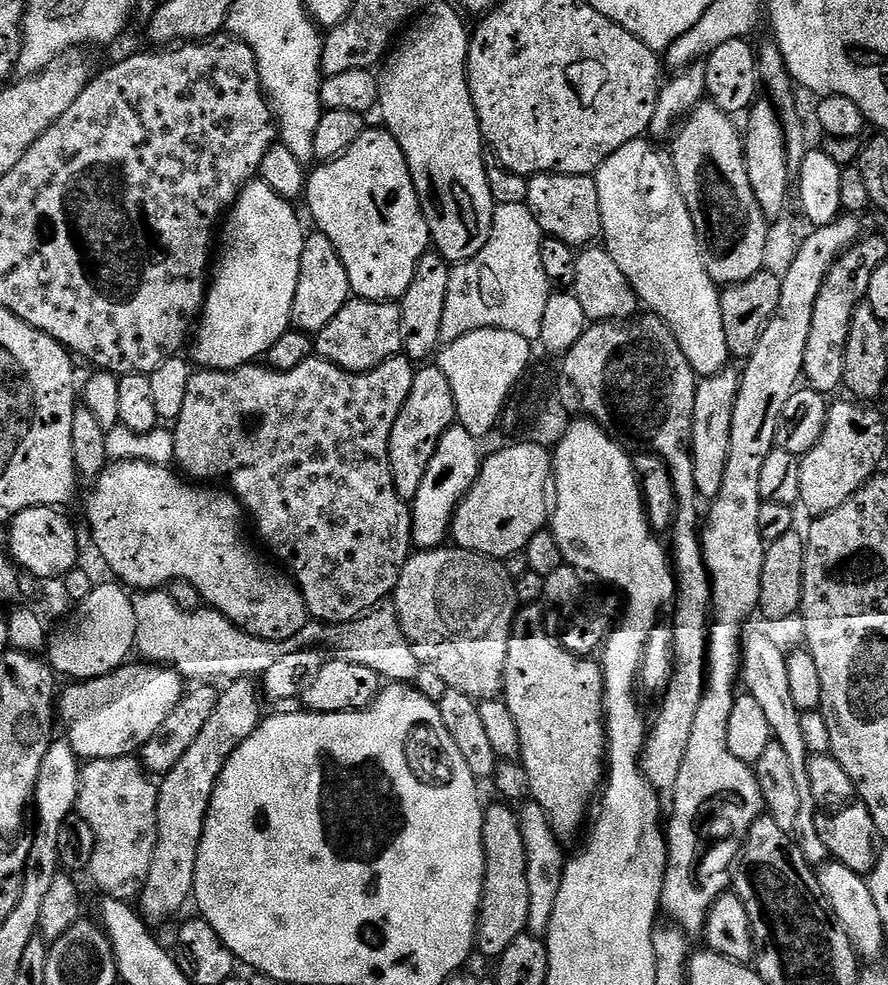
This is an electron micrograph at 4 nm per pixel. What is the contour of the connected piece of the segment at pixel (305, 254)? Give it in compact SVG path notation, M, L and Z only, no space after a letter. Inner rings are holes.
M319 230L309 231L302 246L302 266L298 270L298 290L294 290L291 327L309 334L321 332L326 322L346 306L351 292L346 266L342 266L342 258L338 258L334 242Z

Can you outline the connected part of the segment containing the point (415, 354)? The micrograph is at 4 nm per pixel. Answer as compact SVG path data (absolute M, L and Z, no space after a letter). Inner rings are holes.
M429 250L424 253L414 270L414 278L410 278L410 286L406 294L398 301L400 305L400 329L403 355L413 362L424 362L427 356L435 357L442 341L442 313L446 310L446 290L450 290L450 274L452 268L439 252Z

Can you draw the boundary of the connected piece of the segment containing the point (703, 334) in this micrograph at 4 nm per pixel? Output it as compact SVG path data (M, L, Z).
M641 138L622 146L622 150L614 150L614 154L610 154L610 158L606 158L606 162L602 162L594 174L598 186L602 244L607 248L610 258L618 262L618 270L626 274L641 305L674 334L678 346L682 346L682 354L686 354L686 362L690 362L697 377L713 376L730 364L726 330L722 326L721 289L710 278L702 262L690 210L686 210L686 202L676 187L665 157L663 160L646 141Z

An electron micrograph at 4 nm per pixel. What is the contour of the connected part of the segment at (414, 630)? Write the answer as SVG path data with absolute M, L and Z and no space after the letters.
M441 546L427 550L413 551L409 555L406 566L398 578L398 586L394 593L394 607L398 622L402 626L402 634L406 634L406 638L414 650L414 658L418 658L420 665L425 664L426 666L431 666L447 682L449 688L462 690L462 694L470 694L477 702L491 700L501 695L504 687L504 671L506 670L506 650L510 646L512 623L518 611L515 583L509 572L504 569L501 561L493 560L491 556L483 556L477 552L471 552L465 548L455 546Z

